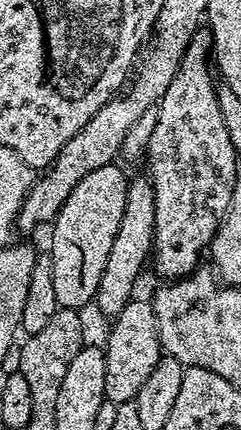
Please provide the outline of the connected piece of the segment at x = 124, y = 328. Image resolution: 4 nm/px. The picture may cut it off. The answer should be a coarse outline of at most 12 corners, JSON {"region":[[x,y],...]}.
{"region":[[151,300],[111,322],[107,400],[135,401],[162,350]]}

